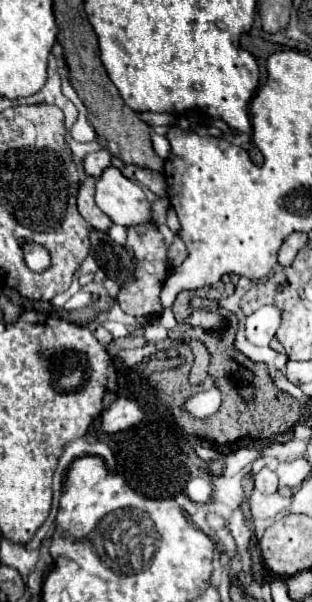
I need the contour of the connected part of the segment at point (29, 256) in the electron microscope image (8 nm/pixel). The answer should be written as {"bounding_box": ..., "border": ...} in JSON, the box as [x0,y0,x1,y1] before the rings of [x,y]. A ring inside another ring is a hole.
{"bounding_box":[23,242,51,272],"border":[[[23,242],[23,258],[33,272],[45,272],[51,266],[49,250],[45,250],[45,246],[37,246],[35,242]]]}

